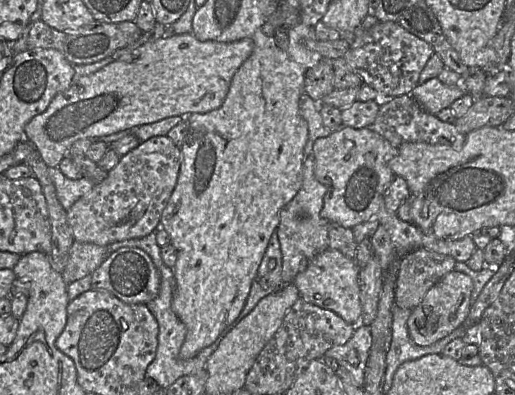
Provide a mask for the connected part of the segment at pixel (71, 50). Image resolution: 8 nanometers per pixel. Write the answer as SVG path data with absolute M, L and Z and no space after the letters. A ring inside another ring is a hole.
M41 19L30 22L24 31L27 32L28 49L56 49L60 51L72 65L91 64L112 56L117 49L135 42L143 33L134 21L106 23L94 20L93 23L77 30L63 32L48 26Z

